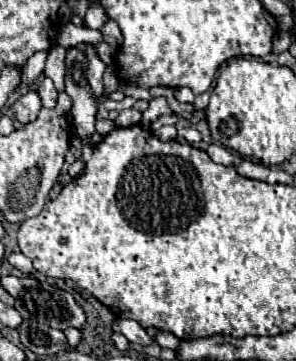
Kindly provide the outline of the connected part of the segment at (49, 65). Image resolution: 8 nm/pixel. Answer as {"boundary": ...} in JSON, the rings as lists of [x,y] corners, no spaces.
{"boundary":[[[60,45],[52,47],[48,53],[48,59],[46,59],[46,69],[44,69],[44,75],[54,81],[58,91],[64,91],[64,71],[66,71],[64,57],[66,57],[64,47],[60,47]]]}

